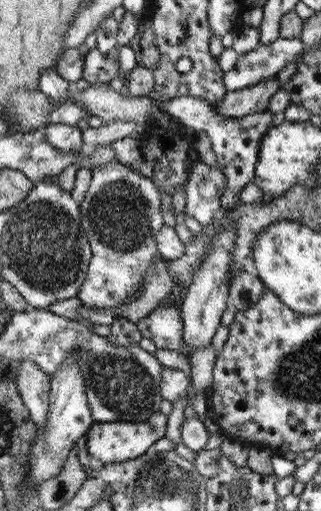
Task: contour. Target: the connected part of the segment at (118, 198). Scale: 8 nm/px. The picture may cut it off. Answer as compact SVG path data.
M112 159L92 170L91 185L84 193L84 198L78 200L83 221L82 227L89 234L93 257L85 283L77 296L85 307L115 309L123 305L141 287L143 275L157 253L156 235L164 226L160 211L160 193L150 178L143 177L141 173L135 173L131 167Z

